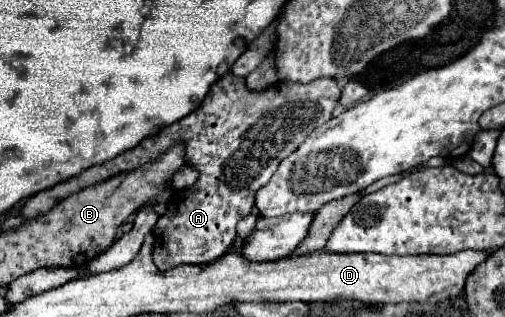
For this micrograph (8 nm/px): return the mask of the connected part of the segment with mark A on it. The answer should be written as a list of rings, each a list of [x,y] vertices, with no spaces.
[[[227,72],[211,86],[201,106],[189,116],[173,122],[171,126],[165,126],[159,130],[159,134],[145,138],[139,142],[139,146],[119,154],[117,158],[99,166],[91,166],[85,172],[35,194],[23,206],[21,216],[23,220],[37,218],[71,192],[79,192],[85,186],[151,162],[151,158],[157,158],[175,142],[185,140],[185,160],[189,166],[197,168],[201,176],[191,188],[177,190],[169,198],[167,212],[153,228],[153,262],[161,272],[181,264],[211,264],[231,248],[237,236],[235,226],[243,216],[251,212],[255,192],[271,180],[285,156],[303,144],[303,140],[317,126],[331,118],[331,110],[337,106],[339,96],[341,90],[333,78],[317,78],[309,84],[277,82],[263,92],[251,94],[243,78]]]

